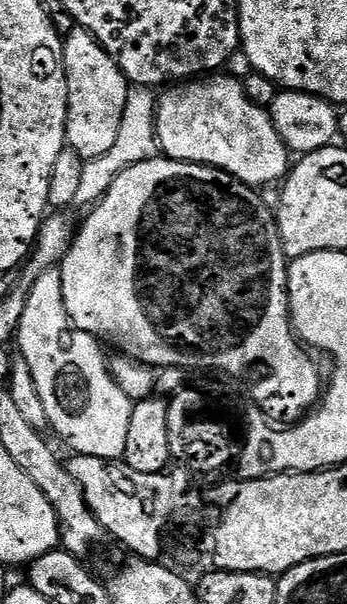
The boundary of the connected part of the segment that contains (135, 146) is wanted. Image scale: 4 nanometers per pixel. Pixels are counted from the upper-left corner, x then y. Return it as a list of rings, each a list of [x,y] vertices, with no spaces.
[[[135,87],[128,92],[125,115],[121,115],[121,131],[117,131],[117,143],[113,143],[113,147],[109,147],[109,151],[105,151],[105,155],[83,163],[81,184],[75,200],[76,206],[94,206],[102,201],[111,184],[117,179],[117,175],[121,175],[121,171],[125,171],[137,163],[154,161],[156,157],[160,156],[159,140],[155,138],[156,110],[157,97],[150,88]]]

